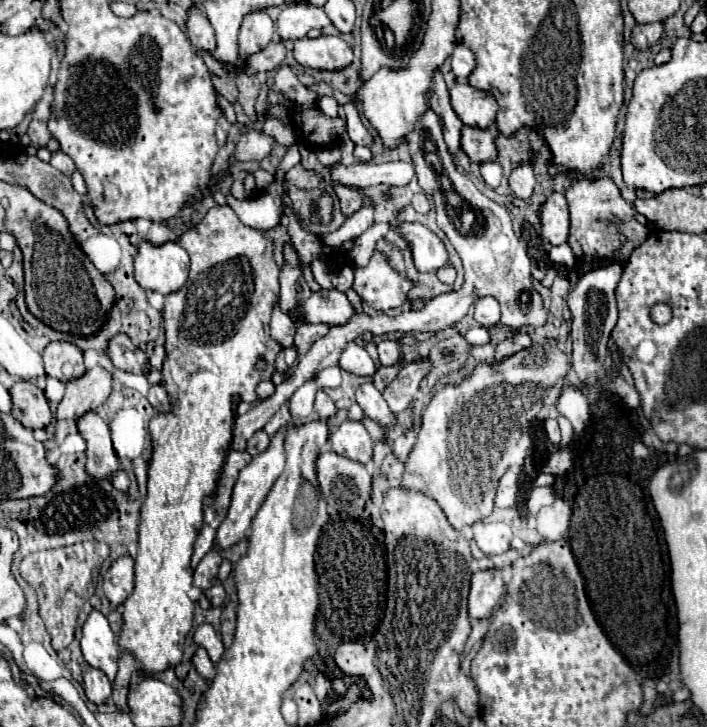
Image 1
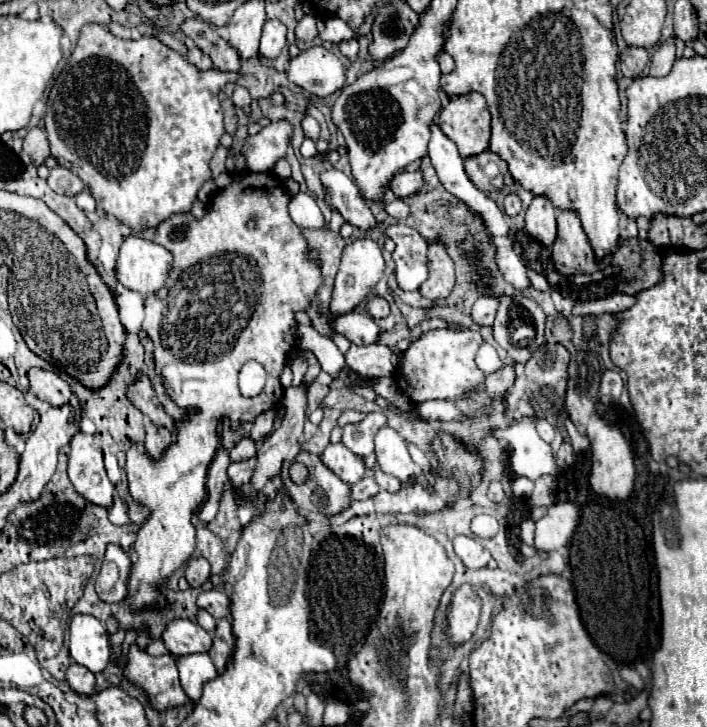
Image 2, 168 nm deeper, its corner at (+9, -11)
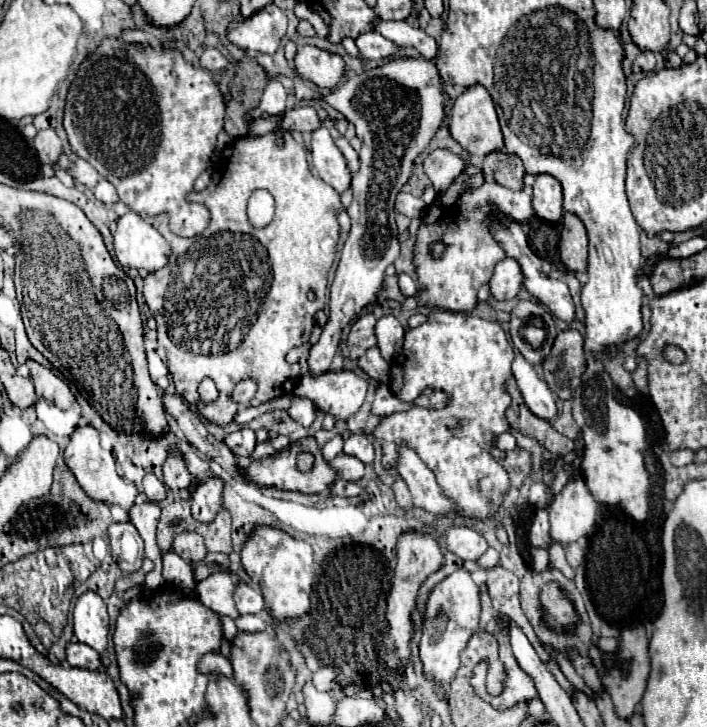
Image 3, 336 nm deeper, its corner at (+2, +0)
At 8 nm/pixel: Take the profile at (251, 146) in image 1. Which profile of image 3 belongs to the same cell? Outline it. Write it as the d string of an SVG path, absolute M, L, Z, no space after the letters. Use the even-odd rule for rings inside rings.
M304 105L304 107L296 107L288 113L280 115L282 121L278 125L278 129L282 131L314 131L318 127L322 127L322 121L316 113L316 109L312 105Z

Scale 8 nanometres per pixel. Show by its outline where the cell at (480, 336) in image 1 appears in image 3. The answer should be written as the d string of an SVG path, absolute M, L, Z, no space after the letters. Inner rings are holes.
M518 351L512 363L512 371L514 371L518 389L528 409L542 419L552 421L556 417L556 397L550 391L550 387L546 385L546 381L542 381L540 373Z

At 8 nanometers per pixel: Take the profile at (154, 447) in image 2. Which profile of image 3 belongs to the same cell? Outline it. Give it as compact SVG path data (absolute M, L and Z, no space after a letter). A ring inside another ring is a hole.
M172 453L166 463L164 463L164 485L170 487L172 491L176 489L190 489L192 487L192 477L186 469L186 465L182 463L178 453Z

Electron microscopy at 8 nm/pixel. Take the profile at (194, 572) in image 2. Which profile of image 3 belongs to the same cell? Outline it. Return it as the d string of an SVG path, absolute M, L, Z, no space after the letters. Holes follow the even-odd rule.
M182 531L178 535L174 535L172 541L172 551L176 555L180 555L184 561L202 561L206 557L206 547L204 547L204 539L194 533L194 531Z

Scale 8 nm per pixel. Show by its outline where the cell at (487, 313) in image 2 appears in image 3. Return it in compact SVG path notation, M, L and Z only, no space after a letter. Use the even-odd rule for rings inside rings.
M510 257L502 259L496 265L494 275L490 279L490 291L492 291L492 295L498 301L514 299L520 289L522 289L522 269L520 269L518 261L514 261Z

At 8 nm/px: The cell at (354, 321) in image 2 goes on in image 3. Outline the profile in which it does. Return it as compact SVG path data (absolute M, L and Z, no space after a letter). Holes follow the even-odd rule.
M384 315L376 323L376 337L378 337L378 347L382 351L382 357L390 363L396 353L402 349L404 341L404 327L394 315Z

